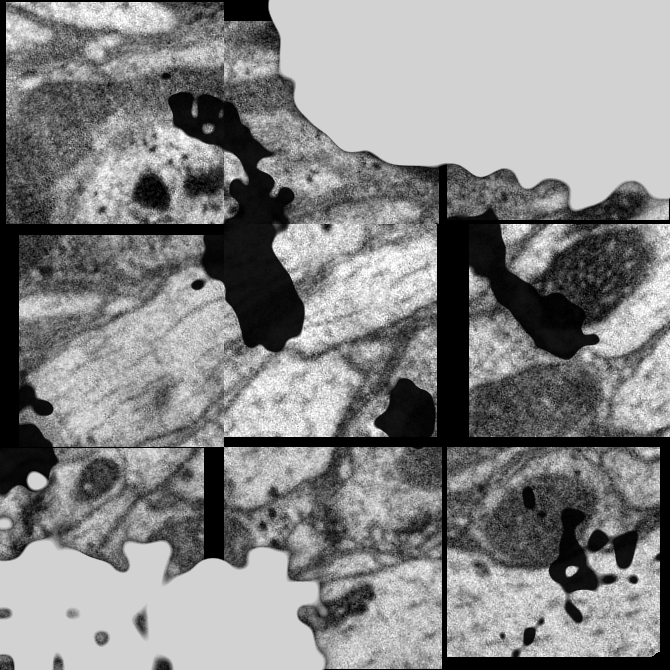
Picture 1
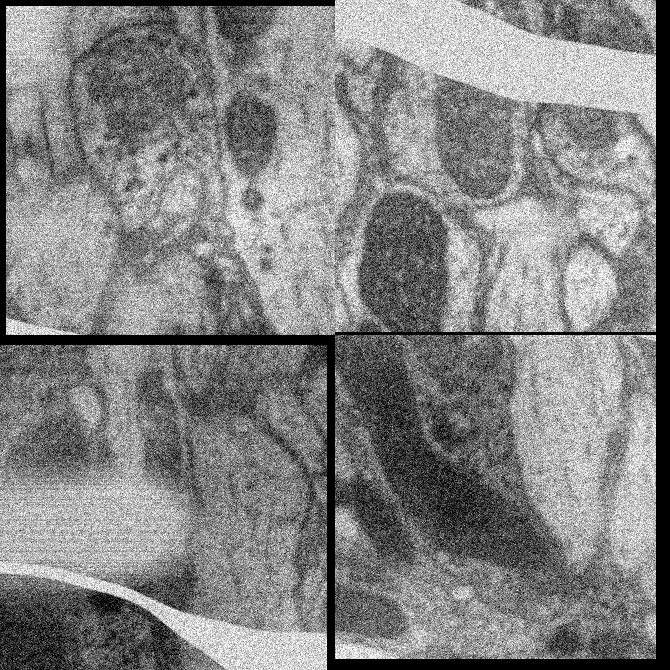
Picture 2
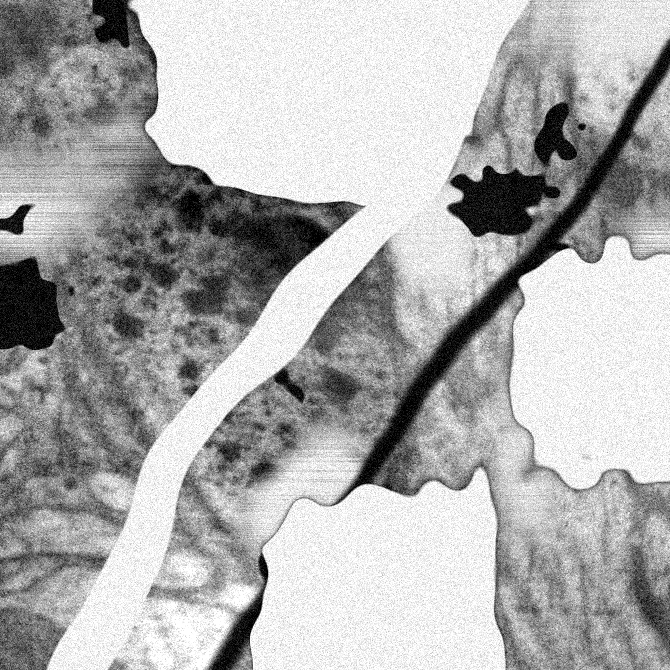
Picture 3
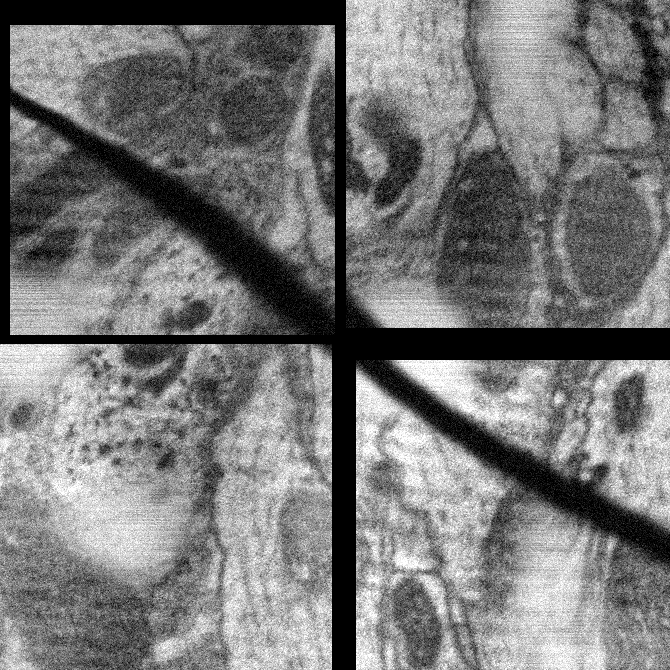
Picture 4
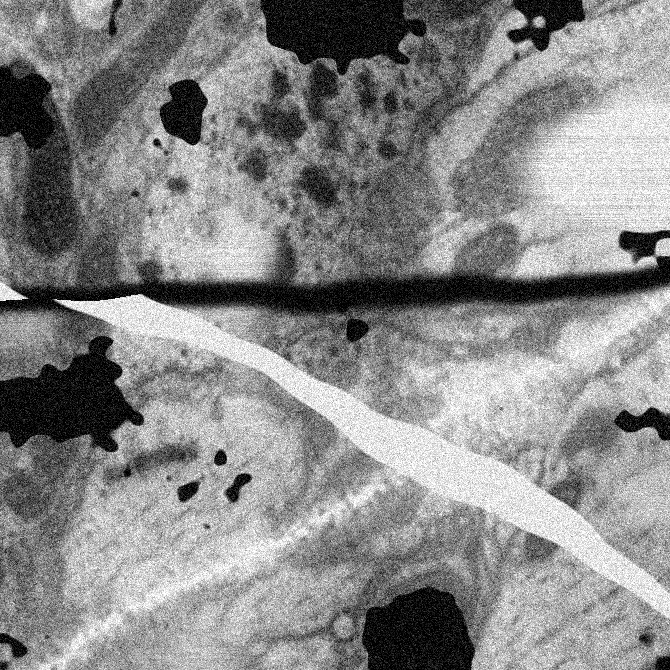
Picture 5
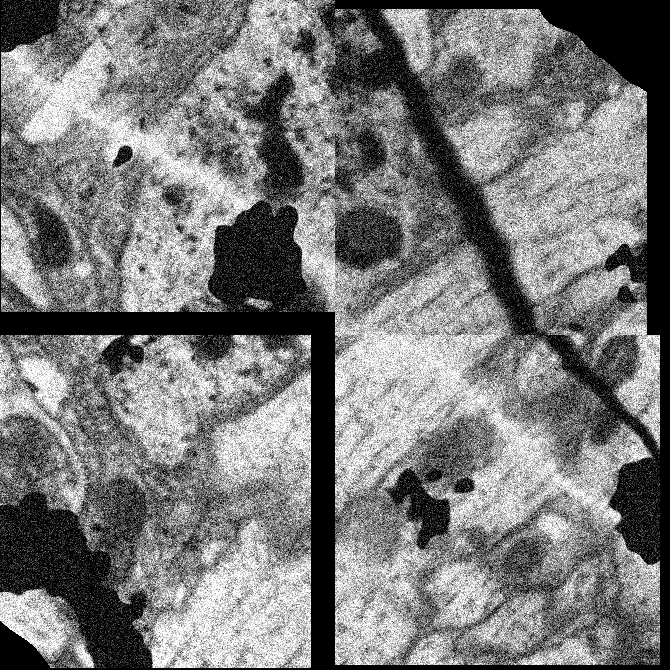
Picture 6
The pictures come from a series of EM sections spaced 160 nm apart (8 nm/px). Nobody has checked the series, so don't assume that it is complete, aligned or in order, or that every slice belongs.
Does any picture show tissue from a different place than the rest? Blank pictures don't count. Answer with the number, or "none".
none

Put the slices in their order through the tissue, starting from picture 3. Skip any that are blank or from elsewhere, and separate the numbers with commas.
3, 6, 5, 4, 1, 2

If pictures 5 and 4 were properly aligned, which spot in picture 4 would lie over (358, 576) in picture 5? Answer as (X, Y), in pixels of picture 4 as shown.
(543, 225)

